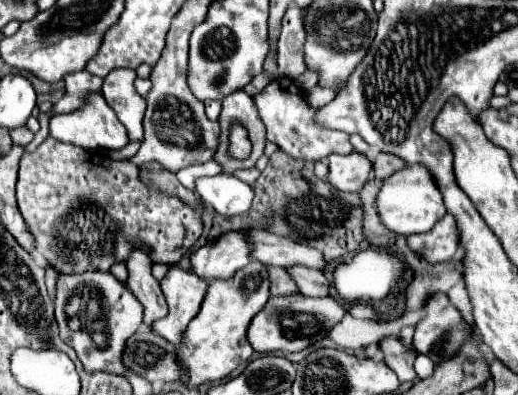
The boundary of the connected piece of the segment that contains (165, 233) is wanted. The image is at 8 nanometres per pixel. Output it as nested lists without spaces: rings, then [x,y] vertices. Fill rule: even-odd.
[[[45,138],[35,152],[23,154],[17,180],[17,204],[35,238],[35,250],[45,256],[47,264],[59,274],[83,274],[89,270],[109,270],[117,262],[125,262],[133,248],[143,248],[153,258],[153,264],[175,266],[183,254],[203,234],[201,214],[203,204],[189,206],[173,194],[163,194],[139,178],[139,168],[129,160],[103,158],[93,150]]]

